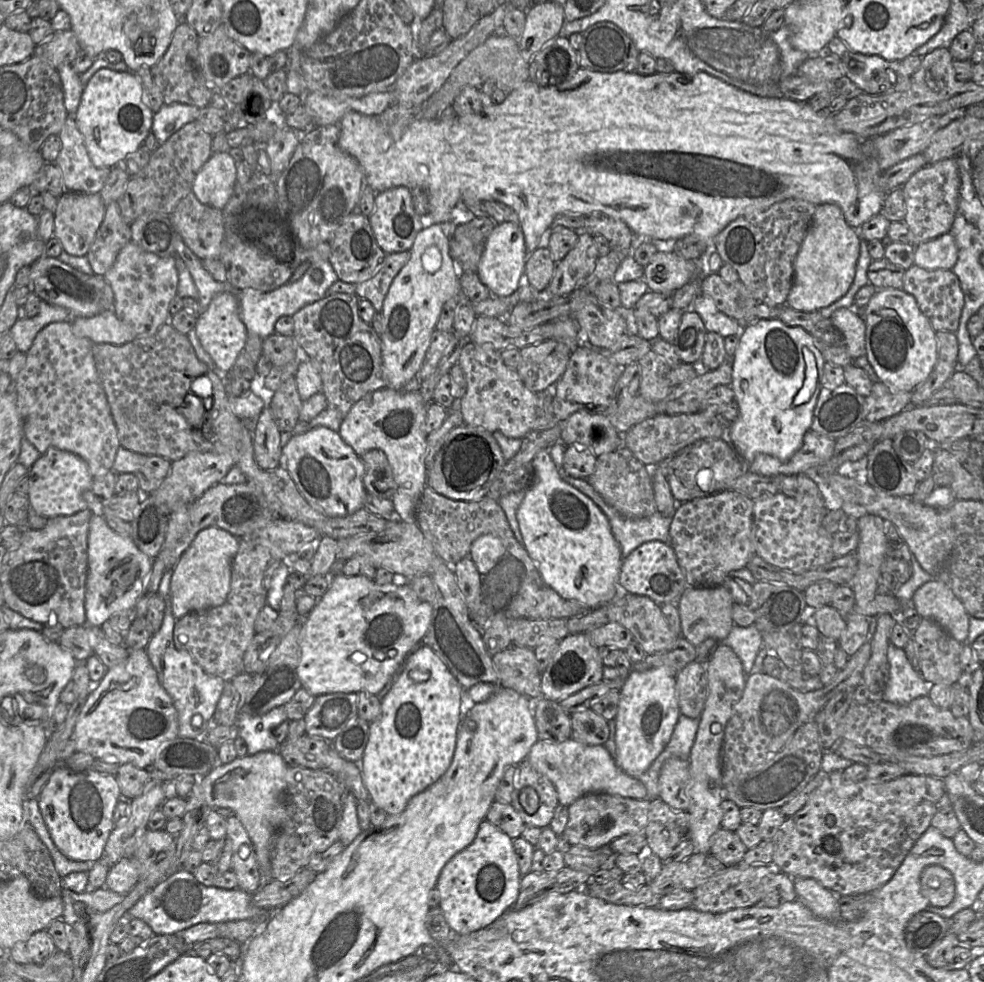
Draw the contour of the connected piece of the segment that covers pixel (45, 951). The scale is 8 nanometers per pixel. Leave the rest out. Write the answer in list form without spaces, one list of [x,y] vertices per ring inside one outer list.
[[[46,930],[37,931],[26,941],[16,943],[7,955],[20,964],[41,964],[57,950]]]

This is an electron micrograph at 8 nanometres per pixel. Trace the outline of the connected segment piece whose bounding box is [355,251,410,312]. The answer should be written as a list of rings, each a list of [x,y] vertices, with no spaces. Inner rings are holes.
[[[409,251],[386,254],[386,257],[374,276],[367,281],[355,285],[356,296],[367,299],[372,303],[377,312],[382,312],[384,300],[389,288],[409,258]]]

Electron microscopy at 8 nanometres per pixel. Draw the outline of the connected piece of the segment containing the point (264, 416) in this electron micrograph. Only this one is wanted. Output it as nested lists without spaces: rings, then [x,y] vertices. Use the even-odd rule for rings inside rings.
[[[265,406],[253,427],[254,457],[258,466],[266,471],[281,466],[281,436],[270,406]]]

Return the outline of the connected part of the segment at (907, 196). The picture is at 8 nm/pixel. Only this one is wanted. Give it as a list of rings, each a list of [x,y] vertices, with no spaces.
[[[956,157],[940,160],[916,171],[901,187],[906,208],[903,222],[908,228],[908,241],[914,247],[948,233],[955,219],[960,190],[960,176]]]

